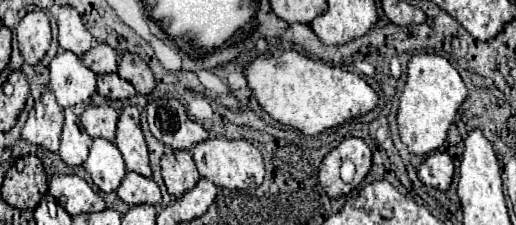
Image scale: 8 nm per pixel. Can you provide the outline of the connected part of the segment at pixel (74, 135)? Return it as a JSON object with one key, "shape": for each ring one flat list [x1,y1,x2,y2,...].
{"shape":[[66,108,64,110,64,130,62,130,62,140,60,140,60,158,68,166,80,166,88,158,88,148,92,144,92,138,80,130,80,118]]}

